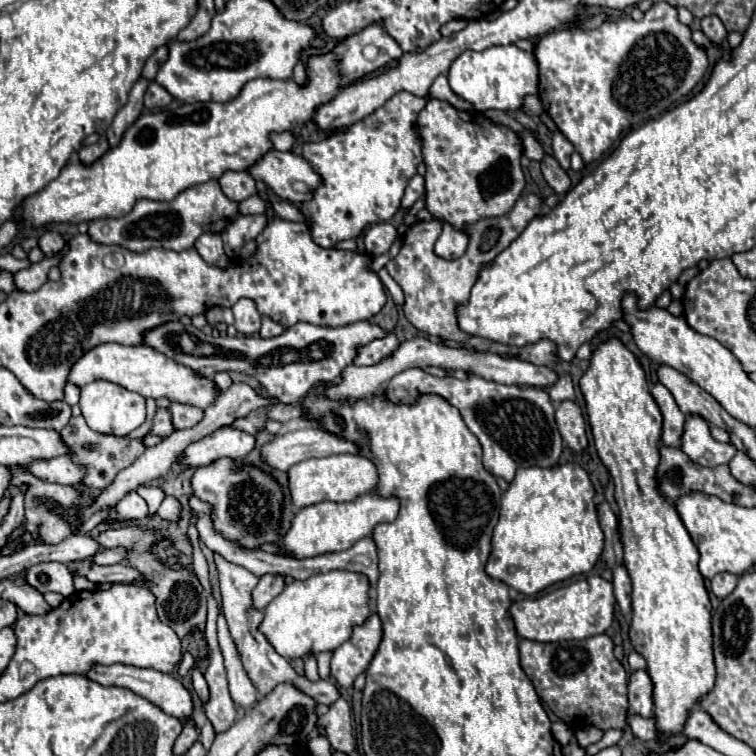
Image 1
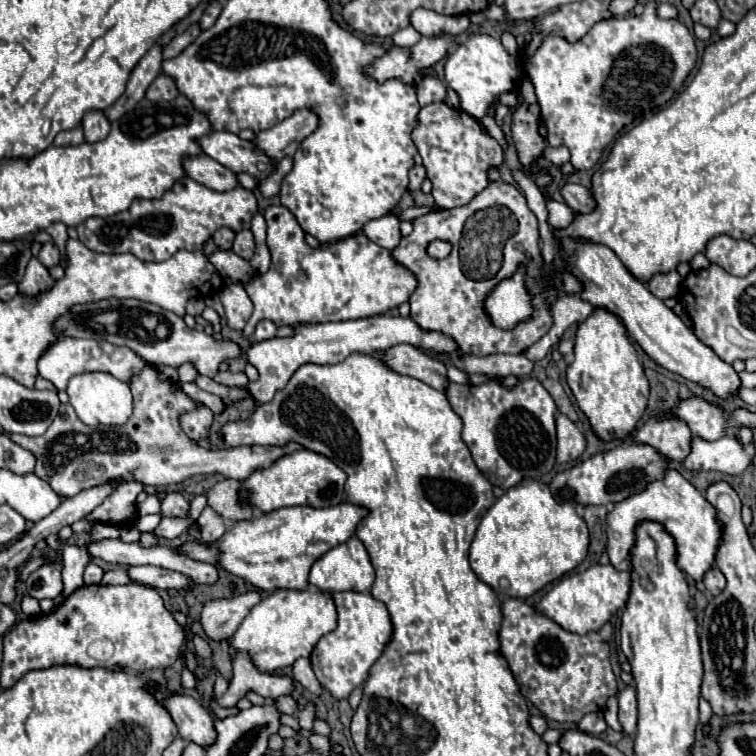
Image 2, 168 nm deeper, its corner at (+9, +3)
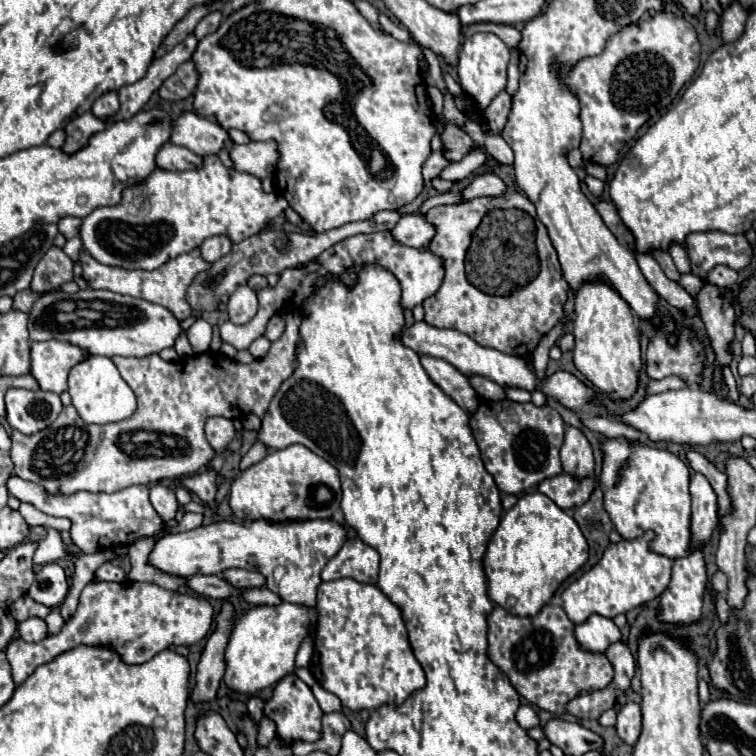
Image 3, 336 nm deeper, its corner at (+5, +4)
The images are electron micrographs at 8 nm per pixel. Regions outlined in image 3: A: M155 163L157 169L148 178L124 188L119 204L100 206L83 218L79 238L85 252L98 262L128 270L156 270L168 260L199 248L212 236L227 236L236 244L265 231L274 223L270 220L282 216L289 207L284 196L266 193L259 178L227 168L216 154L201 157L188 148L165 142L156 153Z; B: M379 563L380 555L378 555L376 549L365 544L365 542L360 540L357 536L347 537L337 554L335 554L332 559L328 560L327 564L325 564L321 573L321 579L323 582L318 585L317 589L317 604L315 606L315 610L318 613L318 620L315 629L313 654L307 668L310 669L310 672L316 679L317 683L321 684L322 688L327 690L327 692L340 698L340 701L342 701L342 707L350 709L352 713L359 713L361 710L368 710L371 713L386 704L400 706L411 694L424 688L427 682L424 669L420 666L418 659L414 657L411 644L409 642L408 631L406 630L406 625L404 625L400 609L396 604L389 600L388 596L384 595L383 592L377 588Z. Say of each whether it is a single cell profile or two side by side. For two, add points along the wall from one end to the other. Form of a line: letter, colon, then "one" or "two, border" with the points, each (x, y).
A: two, border (202, 157), (201, 163), (190, 169), (171, 170), (157, 168)
B: two, border (323, 581), (353, 578), (376, 585)

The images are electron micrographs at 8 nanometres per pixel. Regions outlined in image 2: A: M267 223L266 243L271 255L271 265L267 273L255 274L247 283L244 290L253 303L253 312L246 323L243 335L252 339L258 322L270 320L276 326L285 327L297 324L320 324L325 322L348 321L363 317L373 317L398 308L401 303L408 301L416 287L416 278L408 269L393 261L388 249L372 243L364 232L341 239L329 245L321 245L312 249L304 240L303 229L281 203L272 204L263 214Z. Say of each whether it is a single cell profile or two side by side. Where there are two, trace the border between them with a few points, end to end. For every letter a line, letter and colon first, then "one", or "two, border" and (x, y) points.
A: one

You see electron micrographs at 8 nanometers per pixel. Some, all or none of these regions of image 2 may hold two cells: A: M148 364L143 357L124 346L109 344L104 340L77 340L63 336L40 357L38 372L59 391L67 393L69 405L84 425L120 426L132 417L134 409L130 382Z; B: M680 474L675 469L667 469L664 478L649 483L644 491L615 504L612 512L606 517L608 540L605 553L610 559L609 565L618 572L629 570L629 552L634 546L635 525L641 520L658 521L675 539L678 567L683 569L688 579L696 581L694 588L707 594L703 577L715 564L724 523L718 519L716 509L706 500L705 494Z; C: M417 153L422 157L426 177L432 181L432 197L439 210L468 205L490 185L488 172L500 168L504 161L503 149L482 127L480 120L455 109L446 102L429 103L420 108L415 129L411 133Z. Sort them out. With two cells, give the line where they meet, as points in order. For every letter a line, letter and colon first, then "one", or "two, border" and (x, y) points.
A: two, border (128, 386), (109, 372), (88, 371), (75, 374), (67, 382), (65, 390)
B: one
C: one

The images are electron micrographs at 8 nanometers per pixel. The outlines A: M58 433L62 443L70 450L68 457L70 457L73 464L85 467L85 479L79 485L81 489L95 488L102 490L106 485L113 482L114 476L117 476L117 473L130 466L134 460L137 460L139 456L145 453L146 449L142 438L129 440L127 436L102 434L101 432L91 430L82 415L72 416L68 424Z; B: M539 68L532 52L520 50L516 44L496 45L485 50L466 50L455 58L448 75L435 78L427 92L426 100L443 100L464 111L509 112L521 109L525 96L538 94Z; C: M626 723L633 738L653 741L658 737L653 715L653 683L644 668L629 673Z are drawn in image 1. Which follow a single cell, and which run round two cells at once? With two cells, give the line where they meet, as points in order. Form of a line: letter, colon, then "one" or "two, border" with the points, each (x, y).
A: one
B: two, border (448, 75), (447, 80), (450, 87), (473, 109)
C: two, border (628, 711), (643, 718), (653, 717)

